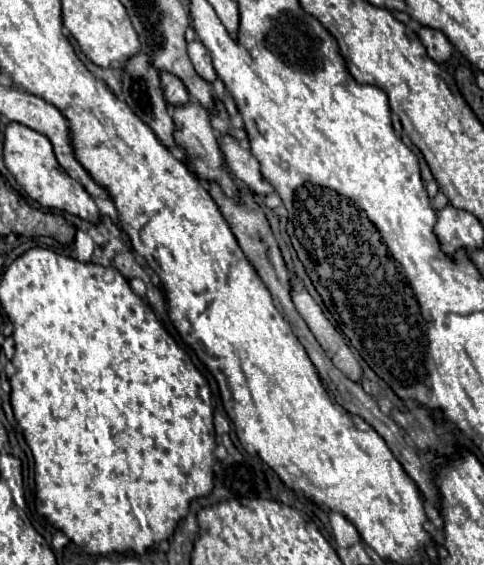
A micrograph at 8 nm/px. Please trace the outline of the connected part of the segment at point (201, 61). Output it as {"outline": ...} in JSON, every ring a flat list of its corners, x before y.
{"outline":[[192,41,188,45,188,57,196,69,196,73,208,81,208,83,214,83,216,81,216,71,212,67,212,59,210,59,210,53,208,49,200,43,200,41]]}

